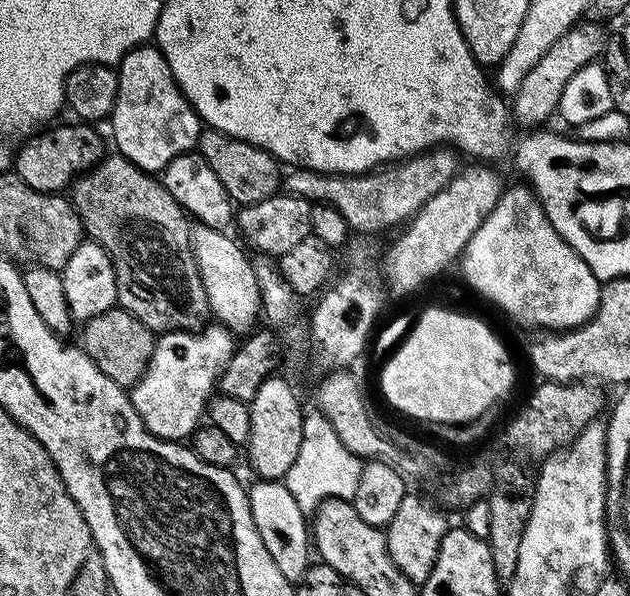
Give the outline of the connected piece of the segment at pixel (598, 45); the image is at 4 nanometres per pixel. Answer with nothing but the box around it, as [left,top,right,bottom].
[513,23,608,127]

